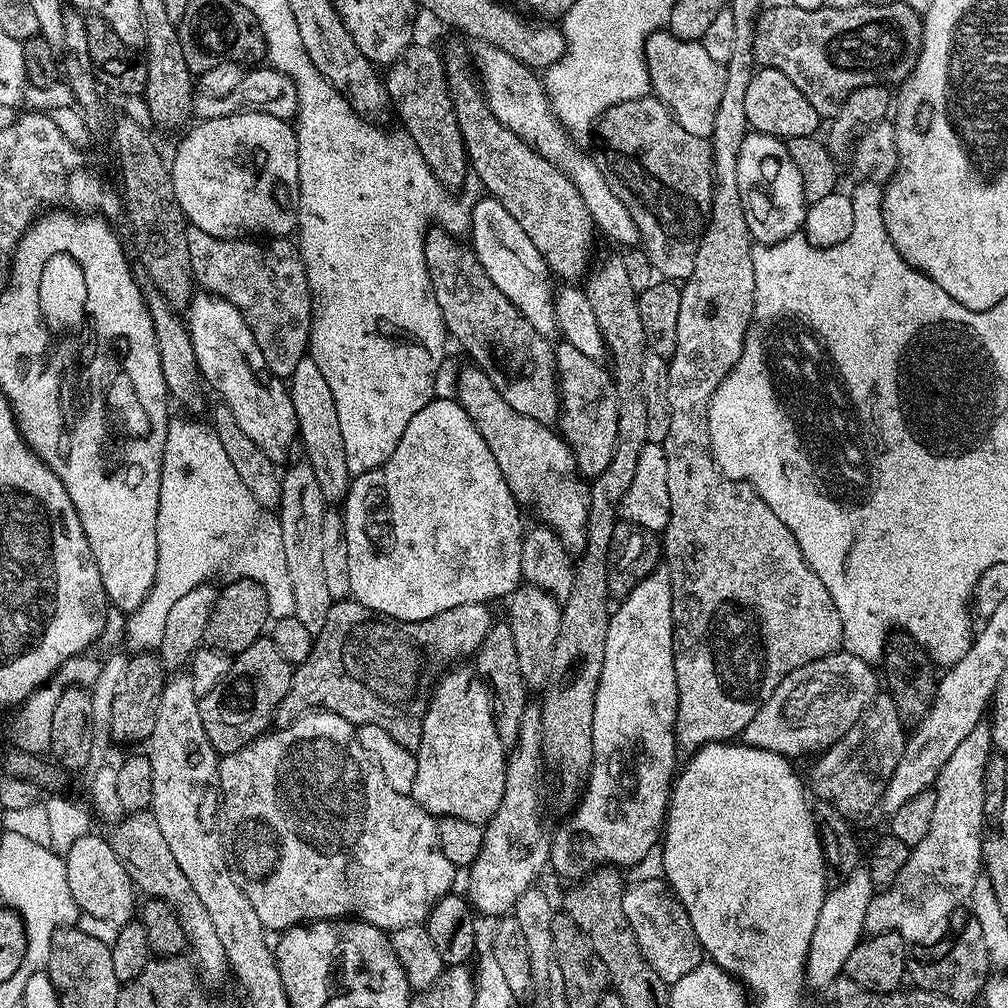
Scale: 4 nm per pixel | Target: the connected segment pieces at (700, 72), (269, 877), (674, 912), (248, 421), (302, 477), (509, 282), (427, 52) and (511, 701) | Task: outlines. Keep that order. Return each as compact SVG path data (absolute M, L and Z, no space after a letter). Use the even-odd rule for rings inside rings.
M667 30L652 32L646 38L644 61L652 83L651 95L657 96L670 110L672 119L689 134L711 137L714 128L714 114L722 100L724 65L714 62L706 54L703 43L695 40L680 40Z
M313 710L297 716L292 723L277 727L275 730L257 736L251 744L242 749L244 792L237 794L236 804L225 803L222 808L222 820L230 837L230 860L234 865L235 875L246 898L250 898L250 906L254 906L254 914L258 914L265 929L287 930L305 922L341 918L365 920L367 924L373 924L375 928L385 929L389 933L402 926L424 924L432 907L453 891L452 879L458 874L457 869L440 849L437 821L434 817L419 808L409 793L393 790L390 782L382 778L382 770L378 770L378 766L366 754L366 750L362 750L362 746L356 741L356 728L346 718L333 712Z
M663 879L629 883L624 889L622 911L626 913L626 922L630 922L630 930L634 930L642 954L665 984L671 986L702 963L702 949L696 940L694 926L690 926L686 910Z
M196 294L188 303L186 323L194 342L194 354L200 367L200 375L204 377L207 387L211 391L213 388L224 399L225 406L232 411L230 413L232 423L242 426L242 431L253 440L254 446L258 446L262 450L262 454L266 454L266 458L273 460L277 466L283 465L289 459L287 456L288 451L292 448L292 443L295 445L298 440L291 394L285 381L274 375L266 366L266 362L262 358L262 350L258 350L258 342L254 338L250 326L244 320L244 315L221 296Z
M306 462L291 464L283 469L280 482L282 498L278 509L278 523L281 526L281 554L294 594L295 615L314 638L320 633L322 626L326 626L326 614L330 614L330 606L334 603L322 570L322 514L326 503L311 466Z
M482 196L482 199L472 204L469 238L471 250L490 282L510 299L511 304L530 322L534 330L543 336L555 337L559 328L556 320L556 292L550 284L552 273L537 246L527 237L526 230L507 213L497 199Z
M413 43L387 69L386 87L391 107L400 115L403 131L418 146L426 166L430 166L438 182L449 190L464 184L464 171L469 171L468 149L452 116L452 97L448 94L448 80L444 77L444 64L439 51Z
M507 622L493 623L486 638L482 638L479 650L474 654L475 660L474 671L487 683L492 697L492 717L498 730L498 738L502 738L506 746L515 745L520 738L520 719L525 708L529 707L530 700L524 675L518 670L518 650L514 650L514 634Z

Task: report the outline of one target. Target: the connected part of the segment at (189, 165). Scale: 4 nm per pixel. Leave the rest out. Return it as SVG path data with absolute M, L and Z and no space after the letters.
M235 112L222 118L213 120L201 120L195 125L179 144L174 160L171 159L170 169L174 186L176 200L183 210L187 223L196 229L210 234L214 238L223 240L239 240L241 238L252 238L255 232L272 232L273 237L284 238L289 235L288 231L295 229L298 224L298 212L300 206L300 183L298 182L298 142L296 141L296 129L289 121L279 120L270 114L261 112Z

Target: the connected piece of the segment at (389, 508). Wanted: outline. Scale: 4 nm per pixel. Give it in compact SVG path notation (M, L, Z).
M433 398L429 404L422 406L414 418L406 425L402 438L398 438L398 446L394 446L394 454L386 458L382 467L369 472L359 473L351 481L348 496L342 503L342 515L346 526L346 551L350 553L350 590L351 599L357 600L377 616L390 620L409 620L418 622L426 618L434 618L434 614L442 614L446 610L454 610L454 606L467 604L488 604L495 596L507 598L520 587L522 577L522 527L520 528L521 505L512 495L506 478L502 478L502 470L498 470L498 462L494 462L494 454L490 454L490 446L486 446L486 438L478 434L474 422L462 410L462 406L454 398L440 400Z

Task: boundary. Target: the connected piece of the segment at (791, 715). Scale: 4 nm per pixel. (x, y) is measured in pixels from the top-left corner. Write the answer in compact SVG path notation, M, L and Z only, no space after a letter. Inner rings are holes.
M837 650L796 668L770 694L770 698L750 718L742 733L743 743L765 748L789 758L807 752L823 753L836 744L858 722L858 718L878 695L878 672L873 665L854 654Z

